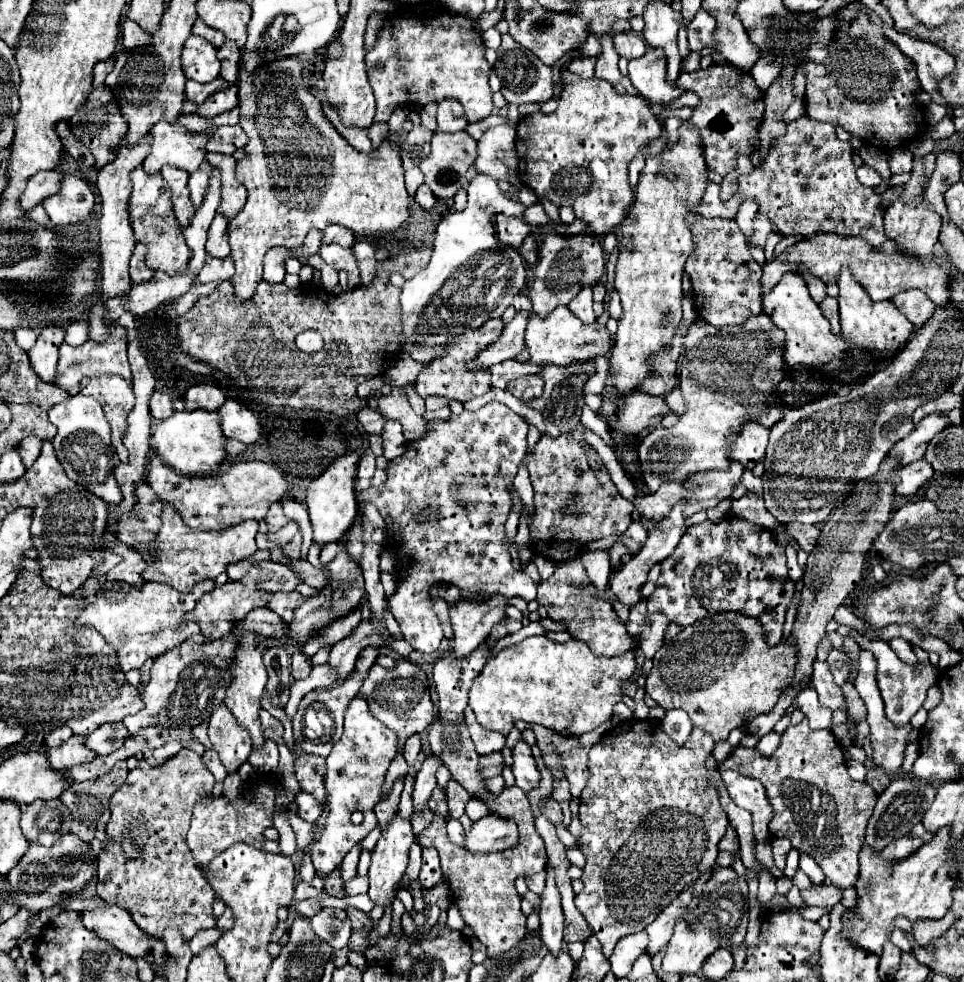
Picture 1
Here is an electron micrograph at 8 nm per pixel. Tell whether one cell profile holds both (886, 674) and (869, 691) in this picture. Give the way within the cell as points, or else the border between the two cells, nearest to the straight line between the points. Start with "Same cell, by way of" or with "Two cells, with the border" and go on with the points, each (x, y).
Two cells, with the border (862, 651), (870, 651), (877, 658), (876, 680), (884, 701), (886, 716), (897, 727), (909, 724)

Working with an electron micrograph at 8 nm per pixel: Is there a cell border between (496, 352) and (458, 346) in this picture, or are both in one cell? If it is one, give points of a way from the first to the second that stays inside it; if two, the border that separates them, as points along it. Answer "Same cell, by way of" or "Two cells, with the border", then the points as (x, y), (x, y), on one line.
Two cells, with the border (490, 368), (468, 368), (467, 365), (474, 361), (491, 343), (499, 340), (504, 326)

